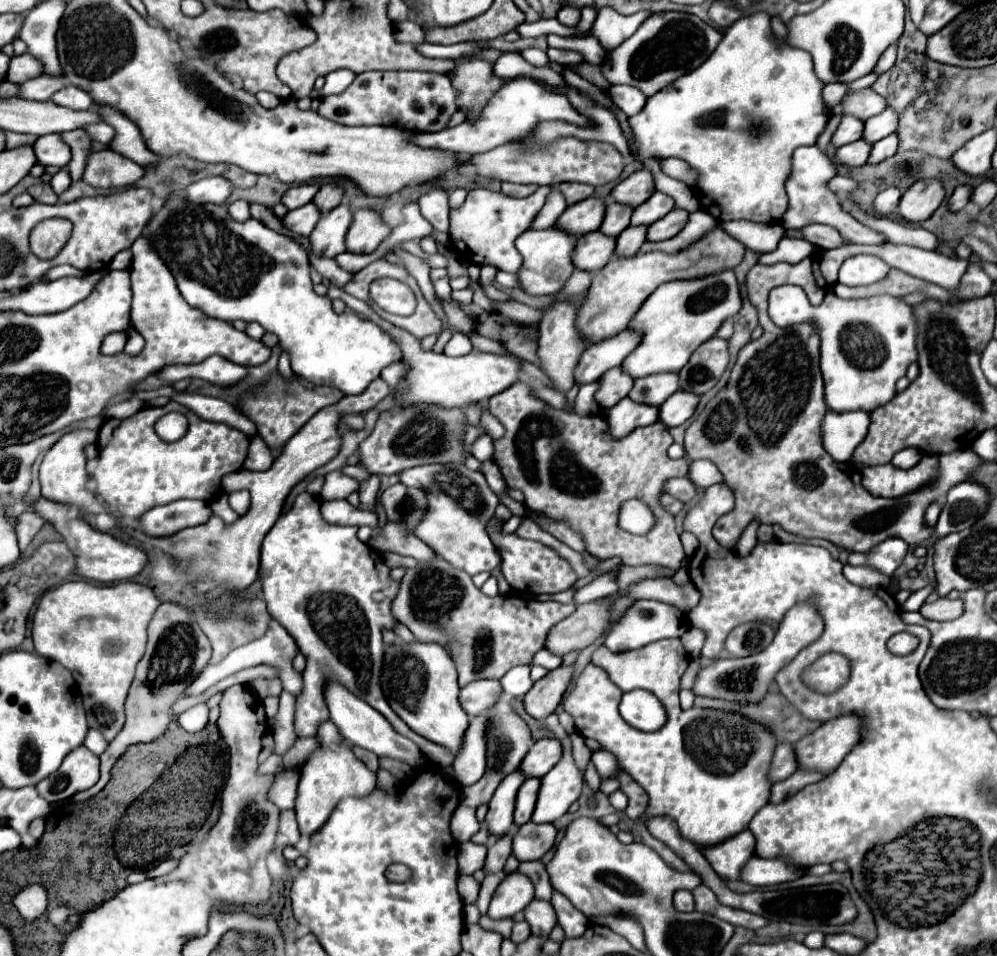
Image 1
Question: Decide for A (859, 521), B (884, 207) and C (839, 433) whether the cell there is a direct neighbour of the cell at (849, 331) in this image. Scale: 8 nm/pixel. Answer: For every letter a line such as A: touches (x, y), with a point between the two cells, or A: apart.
A: touches (801, 323)
B: apart
C: touches (849, 410)

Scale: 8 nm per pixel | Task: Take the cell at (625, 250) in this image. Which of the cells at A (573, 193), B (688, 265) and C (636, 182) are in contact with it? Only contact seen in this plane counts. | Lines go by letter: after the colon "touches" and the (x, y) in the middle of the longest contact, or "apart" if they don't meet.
A: apart
B: touches (627, 256)
C: apart

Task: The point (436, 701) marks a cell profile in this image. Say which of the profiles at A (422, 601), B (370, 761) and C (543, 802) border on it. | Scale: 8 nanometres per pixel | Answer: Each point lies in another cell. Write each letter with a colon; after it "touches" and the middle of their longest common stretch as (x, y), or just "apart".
A: touches (447, 654)
B: apart
C: apart

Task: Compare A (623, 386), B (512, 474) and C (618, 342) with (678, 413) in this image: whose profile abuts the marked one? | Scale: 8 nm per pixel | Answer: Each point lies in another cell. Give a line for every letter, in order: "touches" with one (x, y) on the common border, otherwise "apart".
A: apart
B: touches (663, 425)
C: apart

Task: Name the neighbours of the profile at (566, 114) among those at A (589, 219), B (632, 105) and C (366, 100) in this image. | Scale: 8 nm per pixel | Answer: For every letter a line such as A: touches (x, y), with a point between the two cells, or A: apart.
A: apart
B: apart
C: touches (429, 131)

